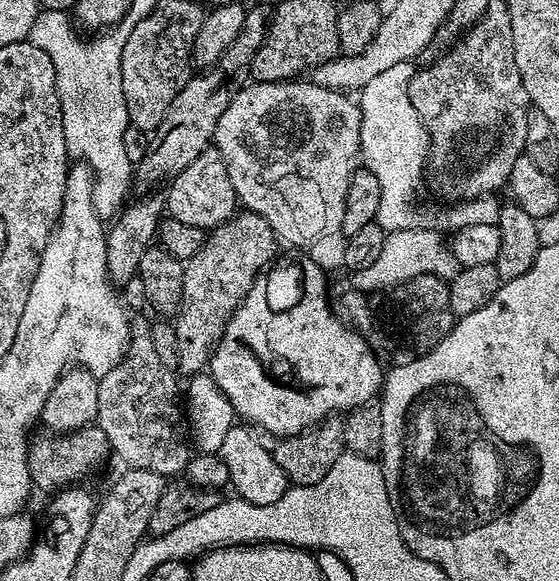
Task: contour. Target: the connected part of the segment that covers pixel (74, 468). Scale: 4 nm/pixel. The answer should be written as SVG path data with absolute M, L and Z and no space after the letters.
M99 425L84 426L82 430L75 430L68 434L54 434L52 432L41 432L29 443L29 480L34 487L46 490L49 496L57 493L58 490L68 490L71 484L81 484L85 477L92 470L97 470L105 462L105 457L110 457L109 441L107 432Z

